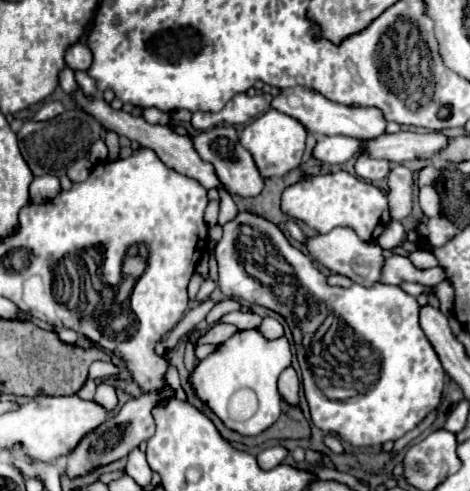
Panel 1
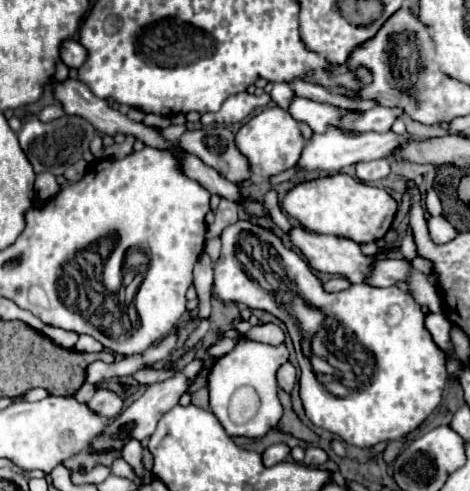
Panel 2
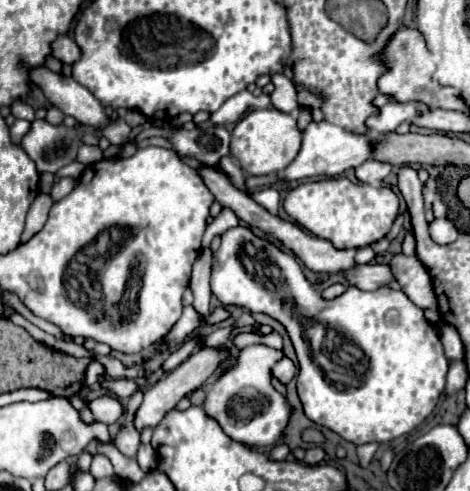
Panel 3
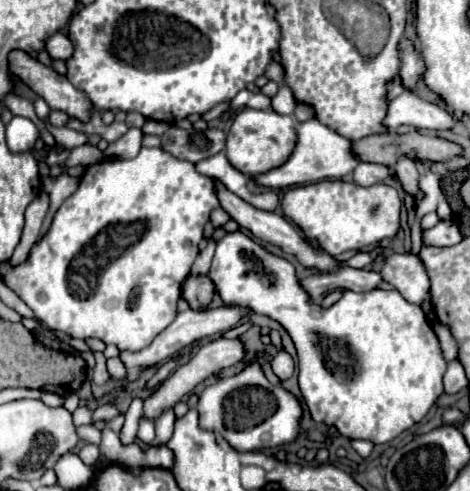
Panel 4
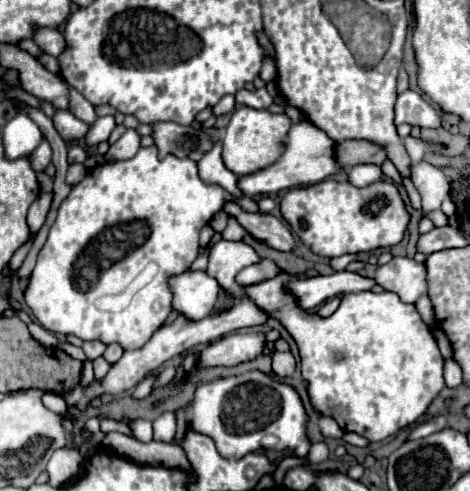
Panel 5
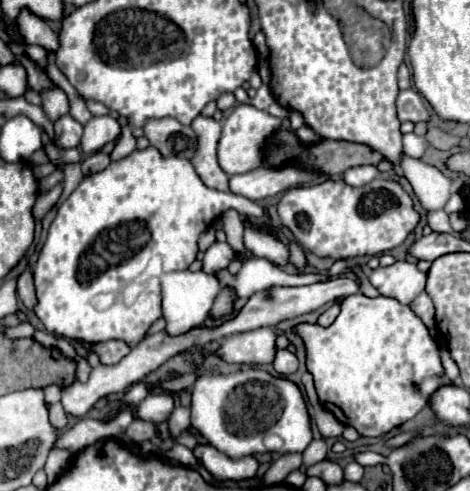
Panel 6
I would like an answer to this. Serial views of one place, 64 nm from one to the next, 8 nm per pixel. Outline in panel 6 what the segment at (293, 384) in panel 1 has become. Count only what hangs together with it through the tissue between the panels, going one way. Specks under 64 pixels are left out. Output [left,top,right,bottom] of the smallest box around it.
[274,350,298,376]

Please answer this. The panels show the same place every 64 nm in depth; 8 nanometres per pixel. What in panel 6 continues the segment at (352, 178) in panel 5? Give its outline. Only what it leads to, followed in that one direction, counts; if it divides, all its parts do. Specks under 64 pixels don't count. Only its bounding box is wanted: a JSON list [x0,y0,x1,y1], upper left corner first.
[344,166,378,186]

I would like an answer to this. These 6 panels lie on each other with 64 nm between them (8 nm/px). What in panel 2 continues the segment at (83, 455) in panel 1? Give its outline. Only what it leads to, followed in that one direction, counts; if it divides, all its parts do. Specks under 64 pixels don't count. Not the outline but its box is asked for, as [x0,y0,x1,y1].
[94,360,204,450]

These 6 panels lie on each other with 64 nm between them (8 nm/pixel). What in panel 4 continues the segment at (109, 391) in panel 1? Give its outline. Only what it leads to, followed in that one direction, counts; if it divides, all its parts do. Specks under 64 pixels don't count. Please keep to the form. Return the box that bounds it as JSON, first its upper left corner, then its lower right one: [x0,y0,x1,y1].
[92,404,118,422]

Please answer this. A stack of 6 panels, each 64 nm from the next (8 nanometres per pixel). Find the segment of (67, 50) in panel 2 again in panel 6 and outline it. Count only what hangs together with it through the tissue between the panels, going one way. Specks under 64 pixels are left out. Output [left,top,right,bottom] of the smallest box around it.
[16,8,58,50]

